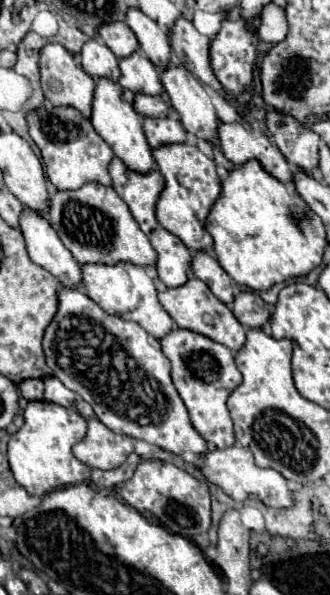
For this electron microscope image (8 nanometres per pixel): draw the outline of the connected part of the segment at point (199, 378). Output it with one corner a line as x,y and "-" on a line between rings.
180,327
172,329
168,335
164,335
164,339
160,339
160,349
172,363
172,383
190,413
194,429
206,443
214,447
232,445
234,431
230,413
226,409
226,399
240,383
240,371
234,363
234,353
210,337

